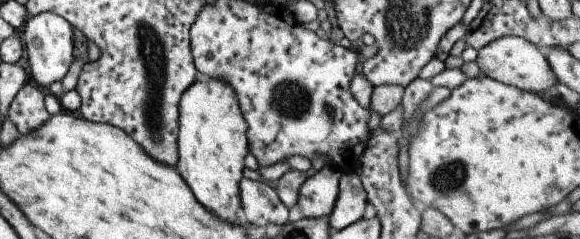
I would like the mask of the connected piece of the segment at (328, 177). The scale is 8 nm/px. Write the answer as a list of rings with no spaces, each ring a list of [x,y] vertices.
[[[324,166],[301,184],[297,206],[301,216],[317,219],[325,217],[335,205],[341,172]]]

